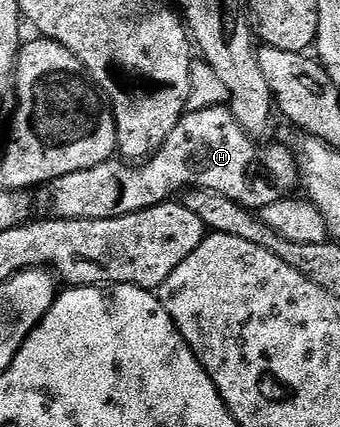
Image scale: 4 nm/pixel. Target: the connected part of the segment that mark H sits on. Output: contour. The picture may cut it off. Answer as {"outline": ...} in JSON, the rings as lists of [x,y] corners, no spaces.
{"outline":[[[226,104],[223,105],[211,105],[208,109],[195,109],[192,108],[190,111],[183,114],[183,118],[179,120],[177,123],[177,127],[173,127],[173,132],[169,134],[169,139],[165,139],[165,143],[160,147],[160,149],[153,154],[153,156],[147,158],[146,161],[142,163],[128,163],[123,159],[112,159],[110,161],[106,161],[105,163],[97,163],[97,167],[89,167],[85,171],[73,171],[73,175],[65,175],[61,179],[57,179],[56,181],[51,182],[49,186],[49,192],[51,192],[51,205],[55,208],[54,216],[59,219],[113,219],[114,217],[120,217],[121,215],[133,215],[137,211],[145,211],[149,207],[153,207],[154,205],[164,205],[165,202],[178,198],[180,194],[184,192],[186,189],[208,189],[209,191],[219,192],[223,196],[227,196],[229,199],[235,201],[239,205],[243,205],[244,208],[250,209],[252,211],[262,211],[265,207],[269,207],[269,203],[273,203],[274,201],[279,201],[282,197],[288,196],[292,192],[291,189],[294,185],[298,186],[300,184],[301,178],[299,176],[299,162],[292,150],[290,148],[286,149],[283,145],[263,145],[267,143],[260,143],[256,138],[249,136],[248,133],[241,127],[241,123],[237,121],[233,114],[231,114],[230,108]]]}

